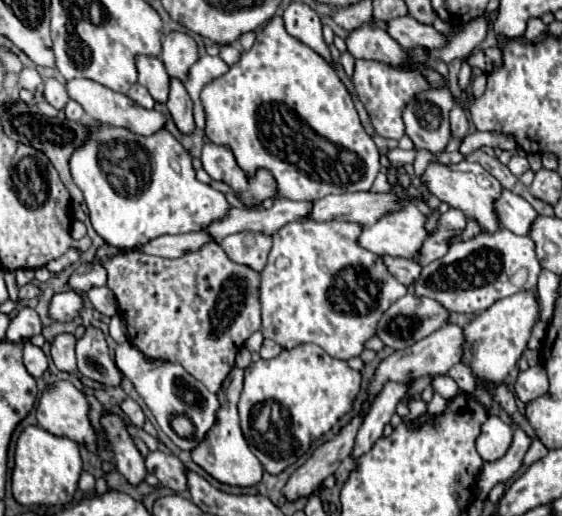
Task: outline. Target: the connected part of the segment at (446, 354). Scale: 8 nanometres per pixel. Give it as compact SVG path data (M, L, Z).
M447 324L443 328L439 328L437 332L433 332L431 336L415 342L413 346L405 348L405 350L399 350L395 354L391 354L389 358L385 358L377 370L375 370L375 376L371 380L371 386L369 386L369 400L379 394L379 390L383 388L383 384L387 380L395 380L395 382L407 382L407 380L413 380L413 378L421 378L421 376L429 376L429 374L435 374L435 376L443 376L447 374L447 370L455 364L459 364L463 360L463 328L457 326L457 324Z

